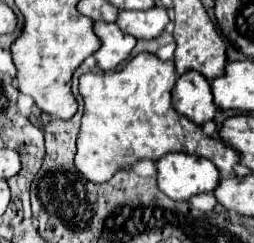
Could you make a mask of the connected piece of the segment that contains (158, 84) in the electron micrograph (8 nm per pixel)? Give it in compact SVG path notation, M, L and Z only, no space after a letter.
M154 54L134 56L122 70L106 74L84 74L80 94L84 98L84 116L78 134L78 152L74 166L88 182L102 184L116 170L130 166L134 160L158 160L168 152L186 152L208 158L222 172L232 172L238 164L238 152L224 142L206 136L198 124L180 116L172 108L170 92L176 82L172 62L162 62Z

